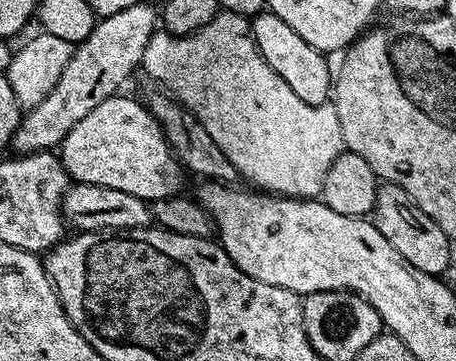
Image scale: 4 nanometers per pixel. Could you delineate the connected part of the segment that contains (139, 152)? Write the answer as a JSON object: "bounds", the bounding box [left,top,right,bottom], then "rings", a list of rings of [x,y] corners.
{"bounds":[60,95,183,203],"rings":[[[115,95],[104,99],[89,115],[84,115],[62,141],[60,156],[66,174],[75,182],[128,191],[141,201],[153,203],[176,197],[183,192],[182,164],[170,150],[162,128],[145,104],[130,97]]]}

